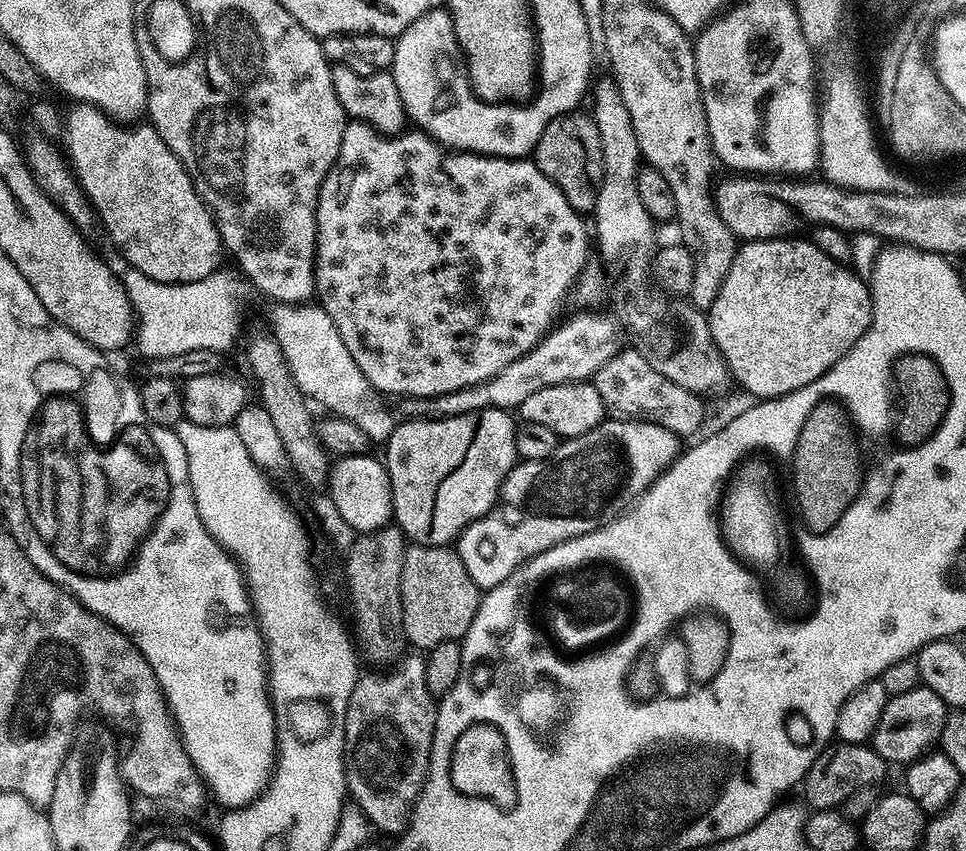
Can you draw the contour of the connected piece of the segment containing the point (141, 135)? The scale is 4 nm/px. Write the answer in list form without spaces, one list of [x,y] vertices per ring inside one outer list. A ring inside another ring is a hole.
[[[77,103],[76,109],[66,116],[66,156],[70,167],[84,189],[95,215],[104,223],[110,239],[125,256],[127,267],[137,268],[146,278],[163,284],[189,284],[198,282],[221,267],[222,245],[220,231],[216,229],[216,219],[208,209],[204,199],[192,185],[192,177],[182,166],[182,162],[162,142],[162,138],[144,122],[139,126],[125,126],[113,122],[94,104]]]

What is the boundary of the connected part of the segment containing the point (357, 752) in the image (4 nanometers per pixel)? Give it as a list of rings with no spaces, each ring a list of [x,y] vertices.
[[[420,654],[405,655],[385,676],[364,676],[361,675],[356,681],[354,690],[350,694],[350,706],[346,710],[346,730],[344,731],[344,779],[347,791],[350,793],[355,805],[364,812],[371,825],[381,828],[384,832],[399,834],[408,826],[408,818],[412,815],[412,808],[416,804],[416,799],[420,797],[420,791],[428,778],[428,759],[432,749],[432,739],[434,738],[434,726],[436,725],[437,701],[432,695],[432,691],[426,686],[426,670],[424,669],[425,657]]]

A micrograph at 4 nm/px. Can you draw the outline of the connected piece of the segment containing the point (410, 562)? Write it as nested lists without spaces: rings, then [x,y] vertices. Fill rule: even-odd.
[[[408,546],[402,562],[400,598],[404,638],[413,649],[427,650],[447,640],[459,641],[470,630],[482,590],[466,574],[460,555],[451,547]]]

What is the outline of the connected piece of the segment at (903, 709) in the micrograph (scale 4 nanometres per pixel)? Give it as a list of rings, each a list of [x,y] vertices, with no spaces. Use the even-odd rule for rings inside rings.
[[[923,686],[910,690],[907,694],[893,696],[889,699],[886,710],[882,710],[882,718],[878,718],[878,726],[870,741],[871,747],[889,765],[907,766],[925,755],[931,749],[928,748],[931,744],[935,745],[939,741],[949,715],[950,709],[942,702],[942,698],[938,698],[934,690]]]

